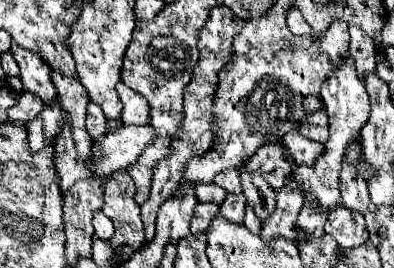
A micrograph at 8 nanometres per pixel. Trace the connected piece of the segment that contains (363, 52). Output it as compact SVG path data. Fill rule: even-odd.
M349 26L349 32L351 32L349 52L355 58L355 66L359 70L359 76L363 78L363 74L369 74L377 66L375 44L359 26Z

